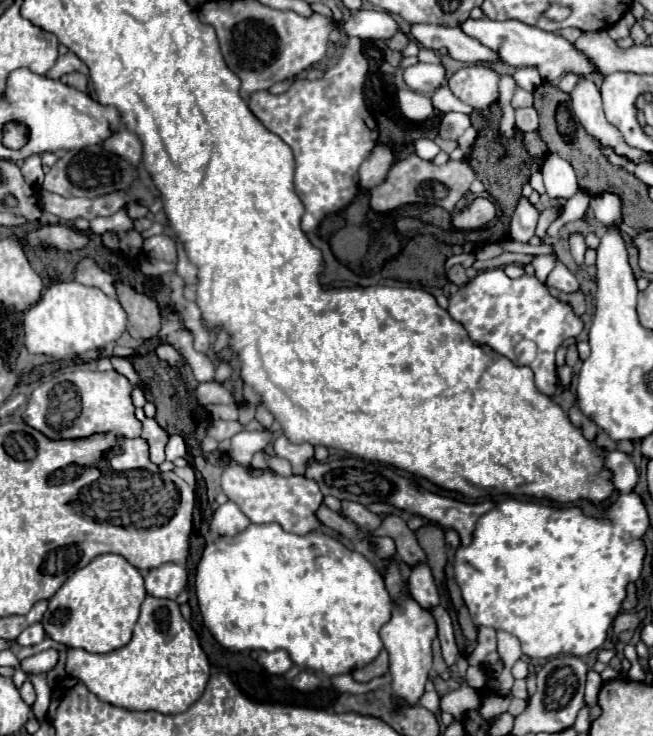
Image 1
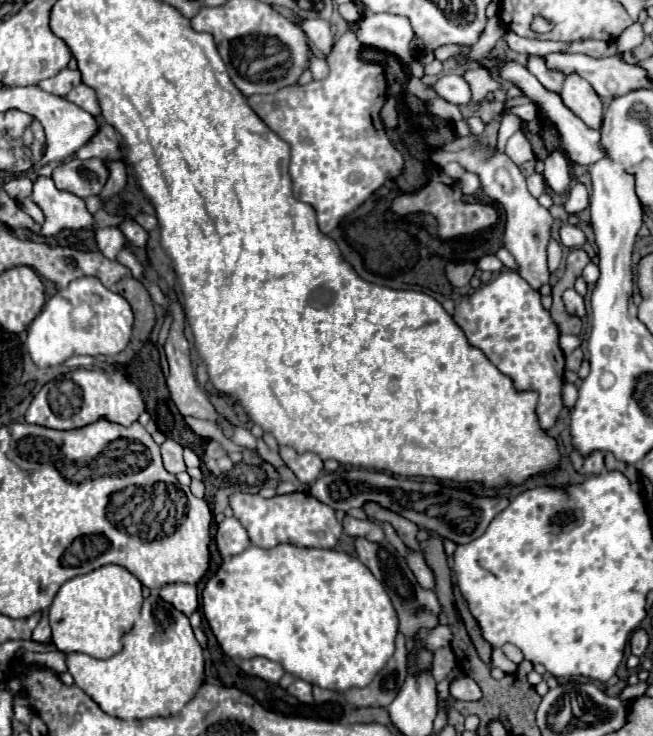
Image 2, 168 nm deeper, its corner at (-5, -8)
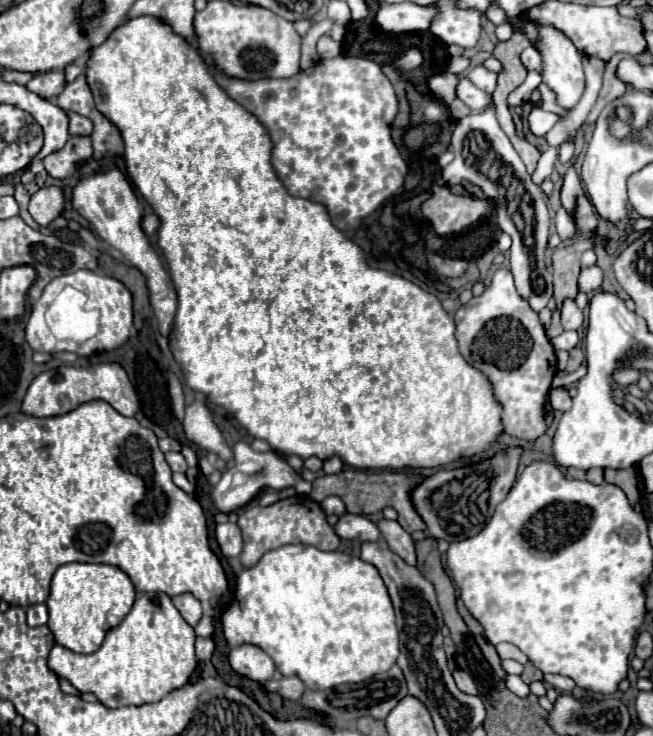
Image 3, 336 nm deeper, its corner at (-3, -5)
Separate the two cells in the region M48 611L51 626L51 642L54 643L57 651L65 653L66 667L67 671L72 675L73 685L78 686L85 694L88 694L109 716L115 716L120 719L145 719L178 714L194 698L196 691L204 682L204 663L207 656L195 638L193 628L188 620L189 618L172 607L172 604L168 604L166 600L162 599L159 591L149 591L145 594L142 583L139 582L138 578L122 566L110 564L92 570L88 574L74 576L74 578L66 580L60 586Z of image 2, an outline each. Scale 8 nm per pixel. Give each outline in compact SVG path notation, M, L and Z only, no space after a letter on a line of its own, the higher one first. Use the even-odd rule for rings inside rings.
M113 564L66 580L48 609L51 642L61 653L80 652L99 659L114 656L122 648L122 636L139 618L144 594L136 576Z
M159 591L144 594L139 618L122 636L122 648L108 659L80 652L65 653L73 685L88 694L106 714L120 719L145 719L178 714L204 682L206 652L182 612L162 599Z

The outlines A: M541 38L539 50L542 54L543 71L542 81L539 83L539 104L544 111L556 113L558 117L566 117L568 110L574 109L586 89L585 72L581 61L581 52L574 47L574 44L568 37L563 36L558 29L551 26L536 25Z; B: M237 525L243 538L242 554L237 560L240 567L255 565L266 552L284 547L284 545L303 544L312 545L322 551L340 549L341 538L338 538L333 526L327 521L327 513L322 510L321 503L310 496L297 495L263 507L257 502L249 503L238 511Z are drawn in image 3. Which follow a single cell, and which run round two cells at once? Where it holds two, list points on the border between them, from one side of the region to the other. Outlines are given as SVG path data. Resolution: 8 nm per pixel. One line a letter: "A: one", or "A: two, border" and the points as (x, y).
A: two, border (543, 79), (553, 90), (557, 102), (567, 110)
B: one

